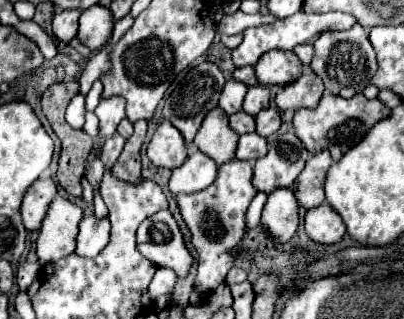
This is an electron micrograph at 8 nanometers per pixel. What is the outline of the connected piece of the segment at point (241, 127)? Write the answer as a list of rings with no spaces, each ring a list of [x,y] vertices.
[[[239,111],[239,113],[229,115],[229,127],[231,127],[237,135],[253,133],[253,131],[255,131],[255,119],[253,119],[251,115],[247,115],[245,111]]]

